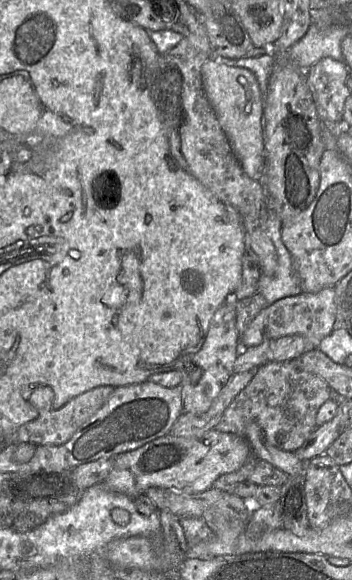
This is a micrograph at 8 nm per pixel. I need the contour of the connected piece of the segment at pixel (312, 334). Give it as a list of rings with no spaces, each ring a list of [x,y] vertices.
[[[335,287],[324,288],[317,293],[302,292],[284,297],[268,305],[250,322],[240,338],[241,349],[260,345],[266,340],[276,340],[283,336],[300,335],[318,348],[323,338],[335,329],[336,322]]]

